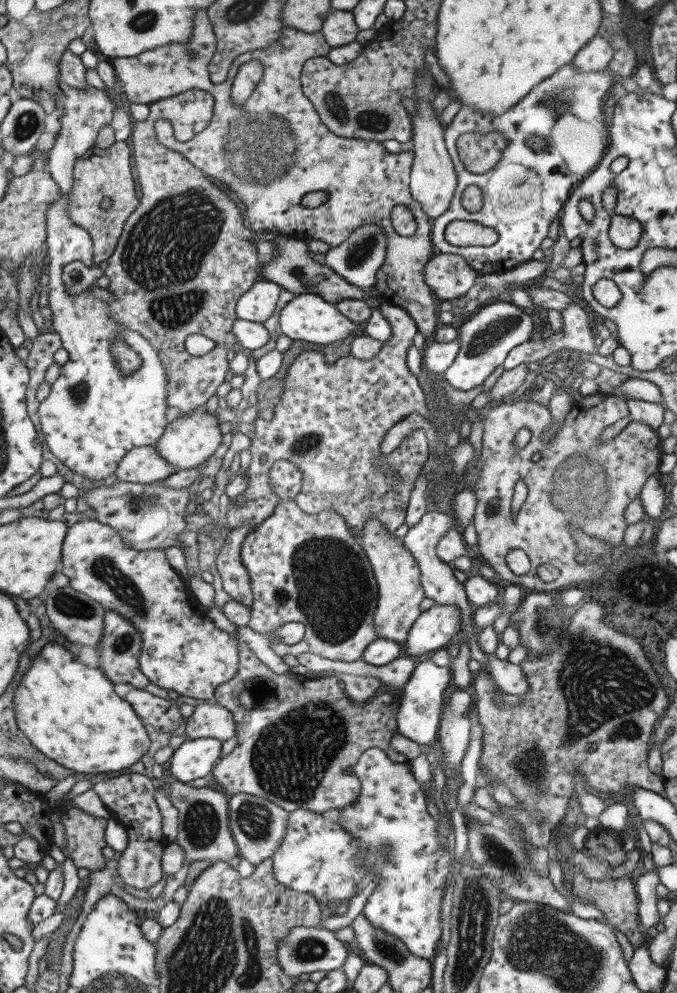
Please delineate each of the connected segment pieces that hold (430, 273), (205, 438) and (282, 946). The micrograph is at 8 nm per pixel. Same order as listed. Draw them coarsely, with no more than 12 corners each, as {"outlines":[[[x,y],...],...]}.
{"outlines":[[[440,253],[424,264],[439,299],[466,295],[480,272],[461,255]],[[205,406],[168,423],[155,447],[173,472],[220,448],[217,414]],[[320,926],[278,944],[284,973],[344,969],[348,945]]]}

